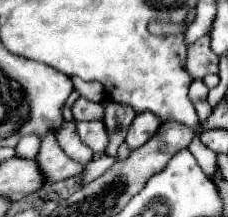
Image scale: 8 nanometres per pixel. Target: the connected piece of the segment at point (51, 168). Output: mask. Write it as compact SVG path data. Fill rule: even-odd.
M53 129L47 133L47 137L43 137L37 161L39 161L39 167L43 169L47 183L79 175L85 167L83 163L77 163L65 155L65 151L57 143L57 135Z

